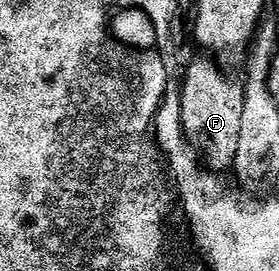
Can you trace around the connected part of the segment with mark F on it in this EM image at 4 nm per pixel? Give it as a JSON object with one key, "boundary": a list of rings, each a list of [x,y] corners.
{"boundary":[[[214,56],[195,57],[187,65],[181,84],[181,128],[192,146],[199,148],[203,161],[211,169],[230,170],[235,163],[237,143],[241,139],[241,111],[245,111],[242,80],[234,81]]]}

